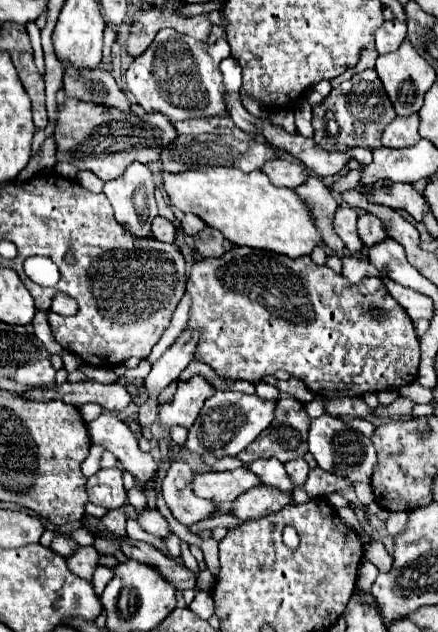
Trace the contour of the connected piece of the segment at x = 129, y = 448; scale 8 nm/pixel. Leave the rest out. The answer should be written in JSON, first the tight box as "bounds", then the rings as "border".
{"bounds":[87,414,157,512],"border":[[[101,414],[97,420],[89,422],[87,432],[93,444],[101,444],[105,450],[113,452],[121,466],[135,476],[135,488],[127,494],[127,498],[129,504],[143,512],[147,508],[147,502],[141,486],[153,478],[157,472],[157,462],[151,458],[151,454],[143,454],[139,450],[133,432],[113,414]]]}

